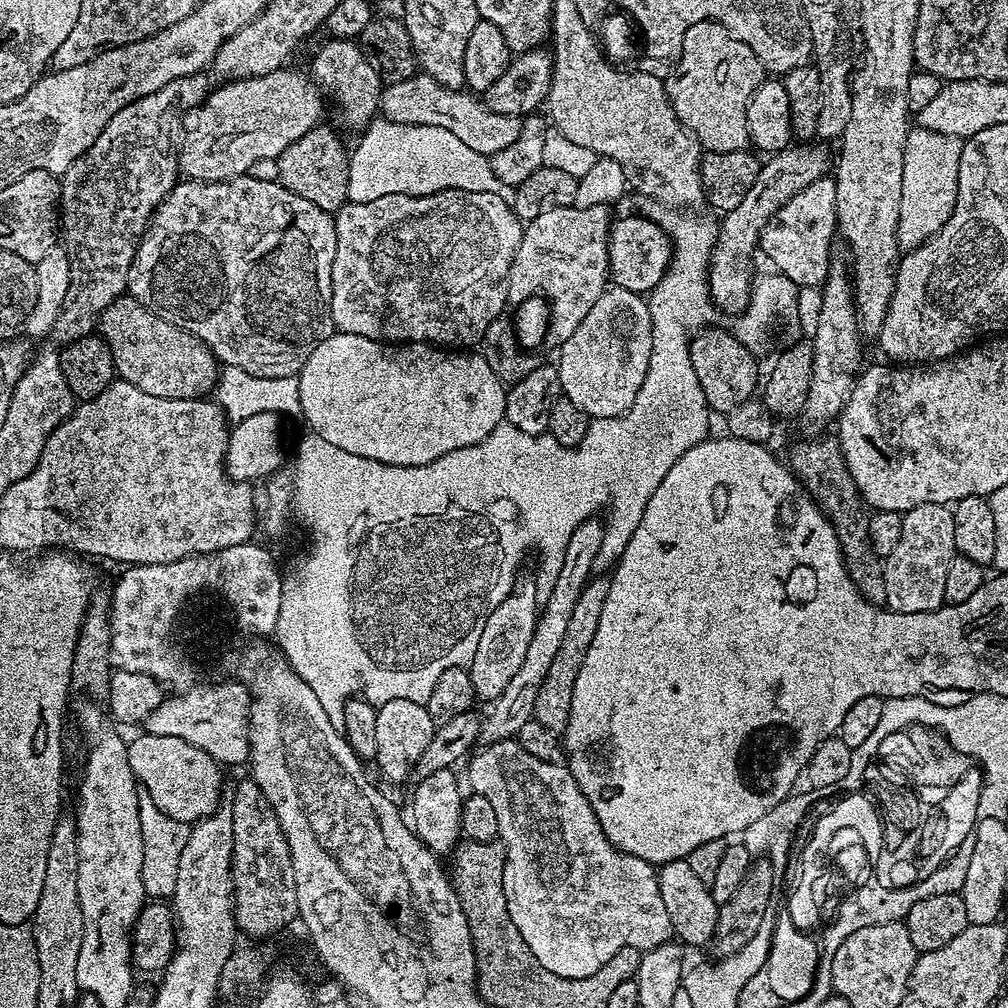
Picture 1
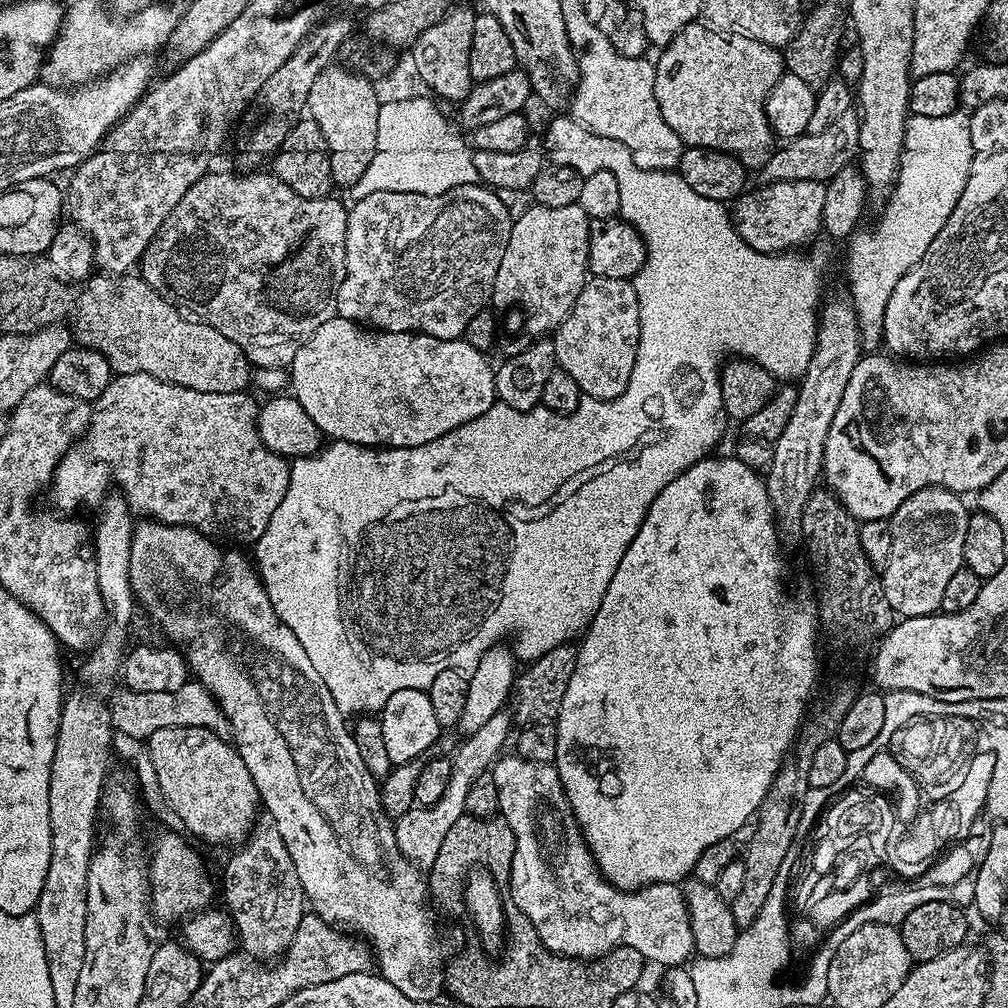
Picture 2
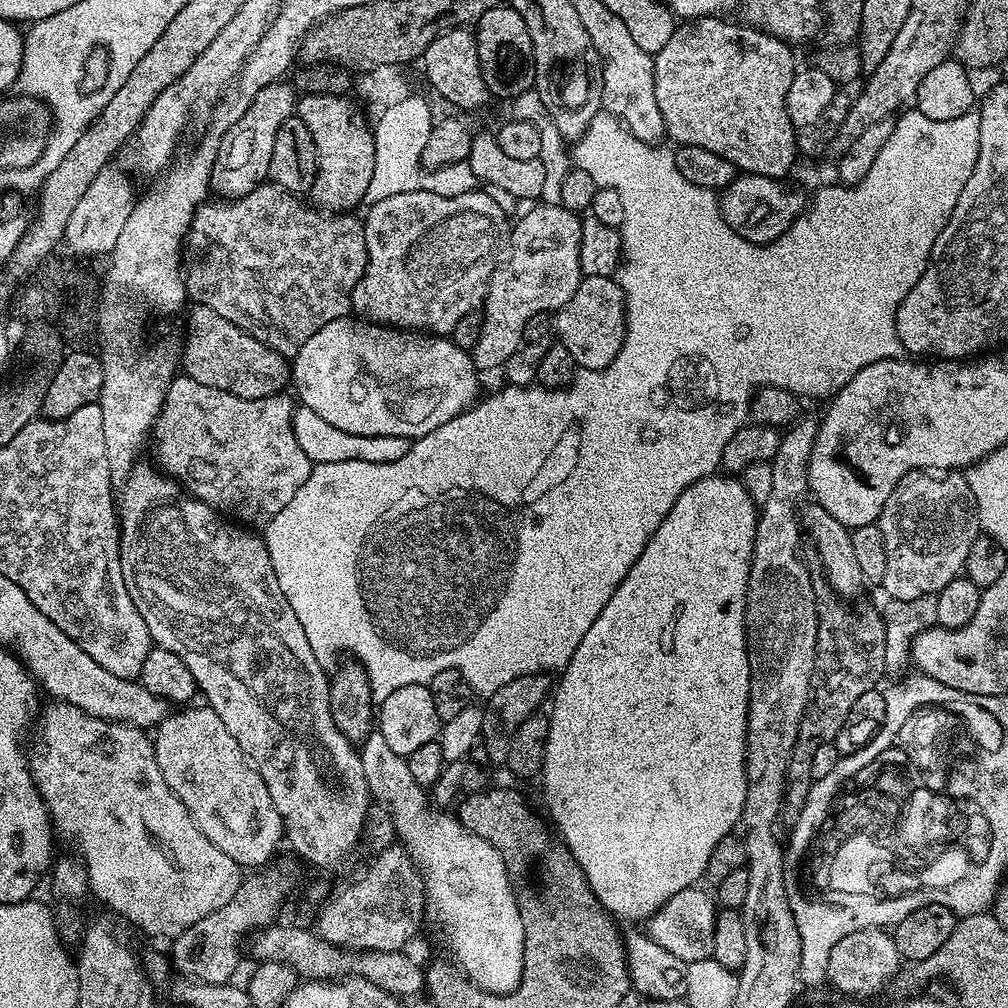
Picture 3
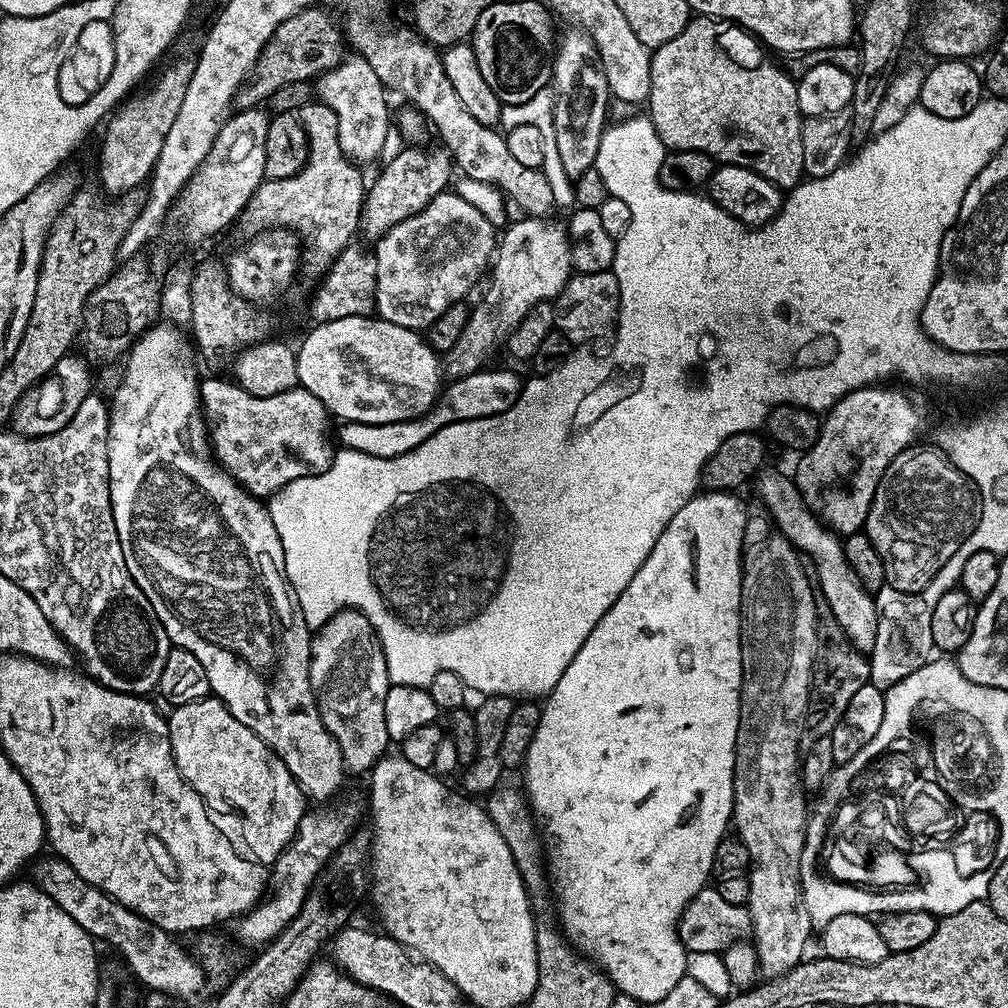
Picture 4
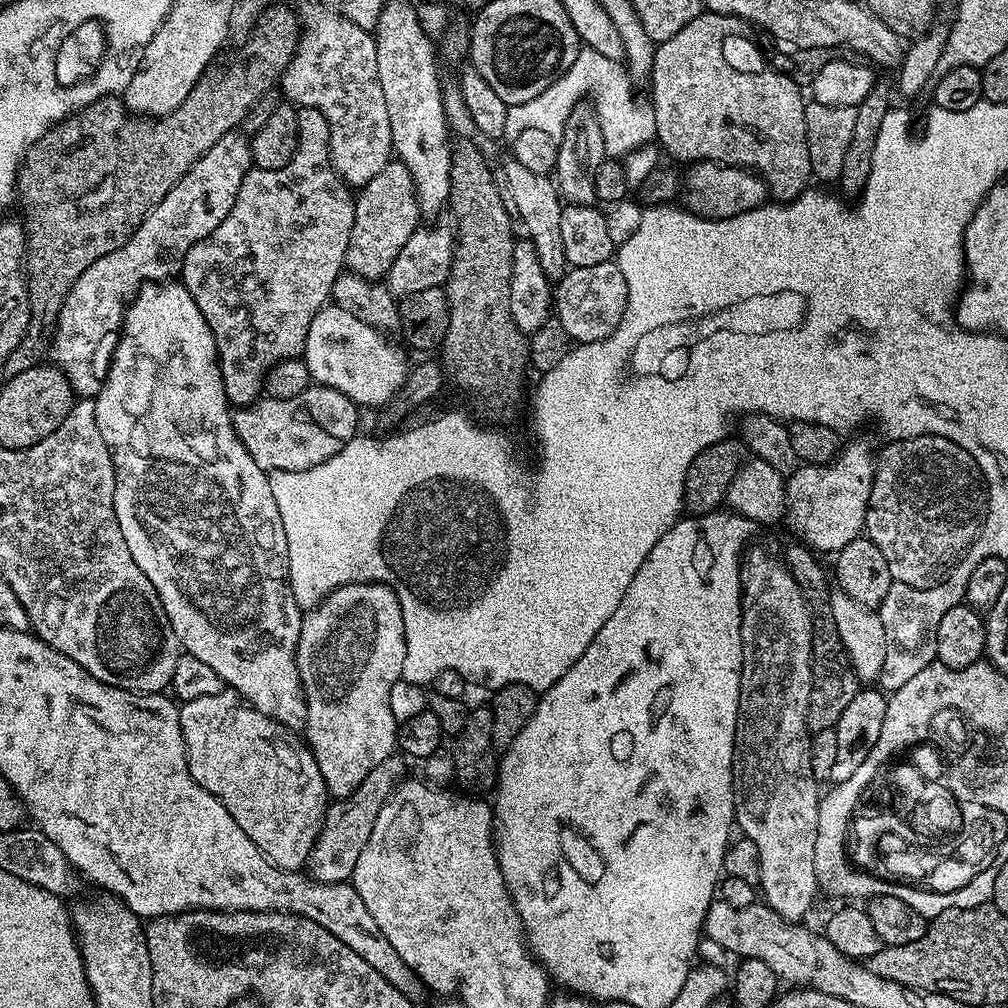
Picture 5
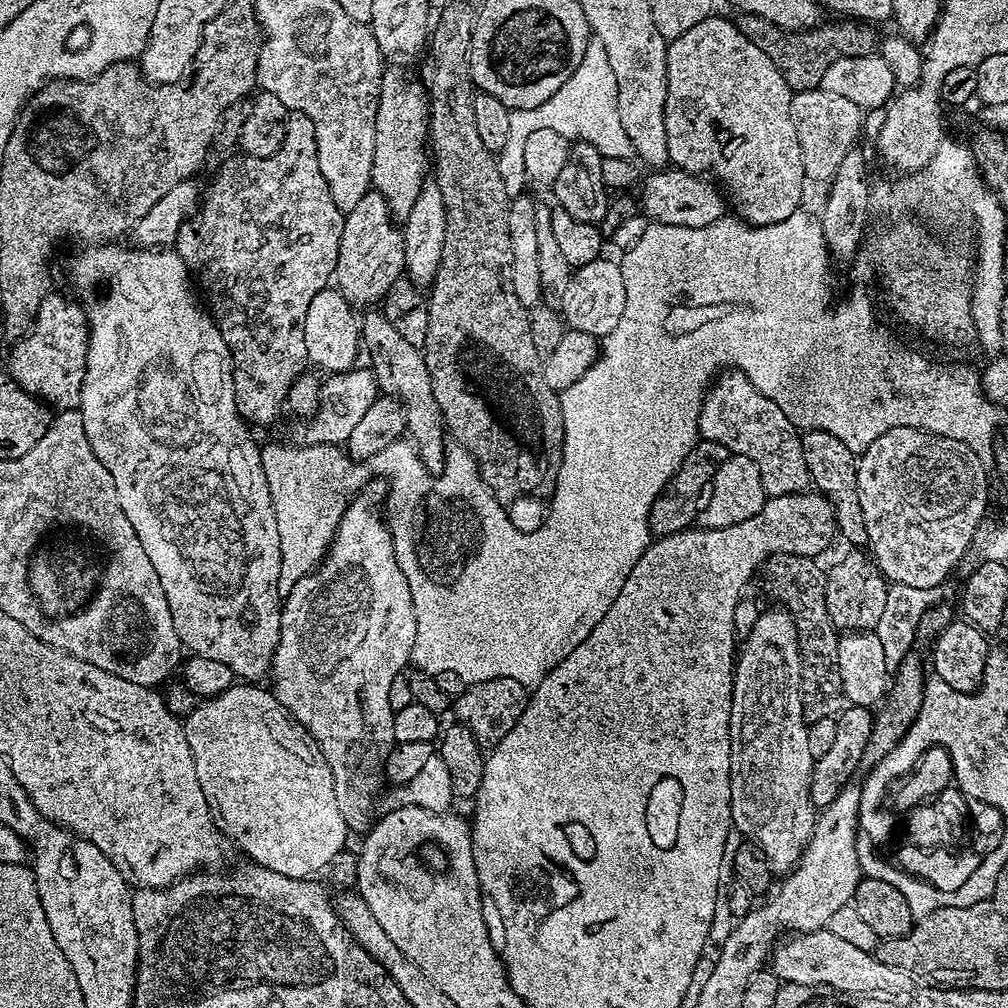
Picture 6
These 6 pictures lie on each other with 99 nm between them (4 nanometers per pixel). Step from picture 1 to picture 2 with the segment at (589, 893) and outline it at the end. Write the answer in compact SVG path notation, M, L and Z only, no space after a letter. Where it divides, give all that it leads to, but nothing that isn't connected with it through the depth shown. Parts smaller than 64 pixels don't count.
M504 754L492 765L490 773L498 788L498 802L500 803L499 815L510 826L510 830L516 839L512 868L508 871L507 887L509 889L512 888L510 900L511 903L518 906L518 910L522 910L522 914L526 914L526 918L530 918L534 930L538 930L538 938L548 949L558 956L571 956L585 962L594 960L598 956L605 956L605 954L612 951L613 948L621 948L622 946L634 946L634 950L638 950L638 954L642 954L645 961L652 963L653 960L656 964L664 964L663 966L684 966L689 963L687 961L688 959L690 959L689 961L693 959L696 951L696 947L694 946L694 930L690 926L688 903L684 900L681 885L679 883L647 884L644 888L625 890L623 888L615 888L609 880L605 880L604 877L600 875L600 867L596 865L596 859L592 856L590 849L588 849L588 843L584 840L584 835L580 832L580 823L578 823L576 816L572 813L568 795L562 786L562 778L558 778L558 770L555 764L530 762L526 758L515 754Z

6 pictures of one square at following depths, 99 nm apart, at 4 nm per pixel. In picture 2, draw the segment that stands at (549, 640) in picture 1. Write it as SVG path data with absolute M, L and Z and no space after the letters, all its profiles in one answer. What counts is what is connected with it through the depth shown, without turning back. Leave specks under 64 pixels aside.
M503 710L494 714L494 718L491 718L486 726L459 741L456 751L450 757L452 761L450 782L446 785L446 791L442 793L442 798L438 798L438 802L433 804L414 806L410 810L406 810L394 822L396 841L400 847L400 852L406 859L411 860L417 868L427 870L432 867L434 858L438 858L438 850L442 846L442 841L446 839L450 826L454 826L454 822L458 822L458 818L466 815L464 808L466 806L466 794L469 793L470 786L477 781L479 775L487 773L492 765L500 759L505 751L504 743L507 740L509 743L513 732L514 720L507 711Z

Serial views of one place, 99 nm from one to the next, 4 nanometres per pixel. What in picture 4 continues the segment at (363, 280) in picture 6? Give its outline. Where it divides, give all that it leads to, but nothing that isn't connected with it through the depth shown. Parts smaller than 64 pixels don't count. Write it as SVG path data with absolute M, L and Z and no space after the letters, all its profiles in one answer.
M404 146L400 153L387 161L384 169L376 176L376 181L367 185L364 194L364 209L360 214L359 231L369 242L375 242L386 235L398 222L418 214L428 203L449 187L448 179L454 173L452 153L443 146Z

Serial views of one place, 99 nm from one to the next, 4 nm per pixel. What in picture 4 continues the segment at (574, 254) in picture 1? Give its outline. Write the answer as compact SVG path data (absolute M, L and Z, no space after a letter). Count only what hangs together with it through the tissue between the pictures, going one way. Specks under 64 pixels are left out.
M524 216L514 224L509 223L501 233L497 243L497 250L490 268L490 286L486 290L484 302L469 315L469 322L463 328L458 340L442 356L442 370L449 379L466 377L481 371L487 365L487 358L511 336L513 329L519 327L526 314L540 303L554 300L571 280L574 269L572 267L572 245L569 242L567 227L560 221L545 217Z

